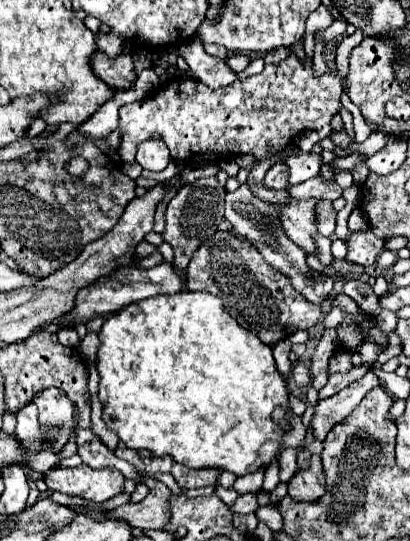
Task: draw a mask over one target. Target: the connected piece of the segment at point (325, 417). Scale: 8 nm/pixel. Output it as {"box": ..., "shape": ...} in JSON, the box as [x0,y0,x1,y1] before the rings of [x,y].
{"box":[311,369,381,441],"shape":[[[369,369],[361,379],[353,381],[351,385],[341,389],[337,395],[317,401],[315,415],[311,419],[313,435],[323,441],[325,435],[333,429],[333,425],[337,425],[339,419],[343,419],[371,389],[379,385],[381,385],[379,377],[373,373],[373,369]]]}

